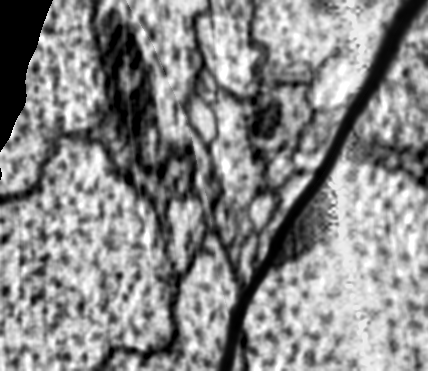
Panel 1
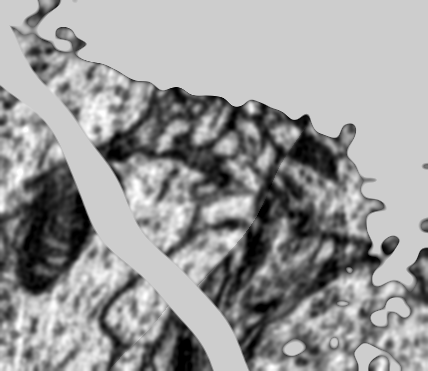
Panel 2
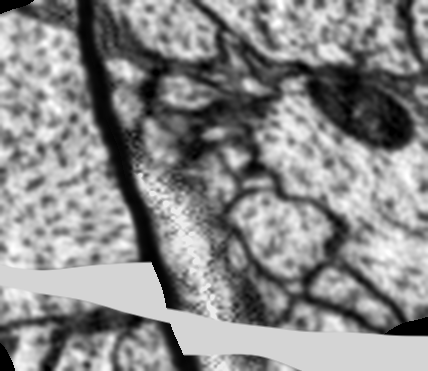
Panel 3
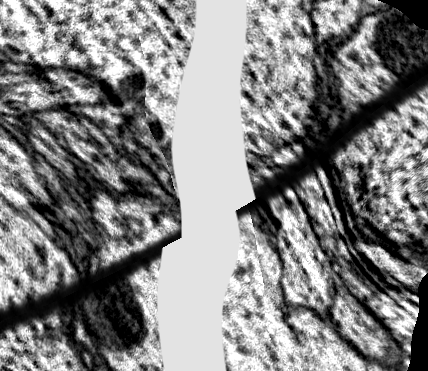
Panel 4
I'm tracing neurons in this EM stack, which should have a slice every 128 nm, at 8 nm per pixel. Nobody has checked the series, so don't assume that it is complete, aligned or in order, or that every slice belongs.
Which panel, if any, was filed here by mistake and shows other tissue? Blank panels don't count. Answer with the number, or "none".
none

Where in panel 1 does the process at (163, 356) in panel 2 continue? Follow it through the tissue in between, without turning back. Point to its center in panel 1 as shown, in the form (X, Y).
(280, 113)

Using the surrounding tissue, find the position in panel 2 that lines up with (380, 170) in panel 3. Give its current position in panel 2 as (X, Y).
(73, 279)

